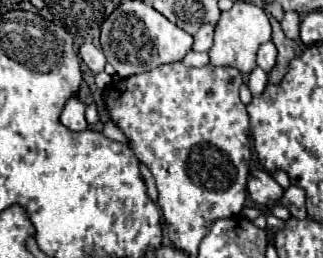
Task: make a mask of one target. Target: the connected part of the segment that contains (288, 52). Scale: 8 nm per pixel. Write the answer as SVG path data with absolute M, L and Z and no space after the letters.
M271 16L271 26L273 26L273 44L277 46L279 56L277 56L277 62L275 62L273 70L269 72L269 80L271 80L273 84L277 84L277 82L281 82L283 74L287 72L289 60L297 58L297 56L303 52L303 46L301 46L299 40L297 40L297 42L289 40L289 38L283 34L279 22L277 22L273 16Z

